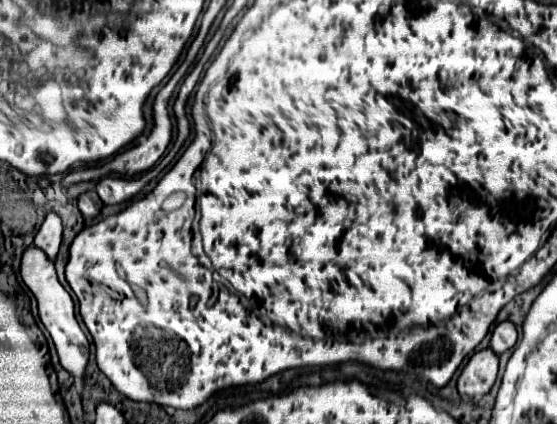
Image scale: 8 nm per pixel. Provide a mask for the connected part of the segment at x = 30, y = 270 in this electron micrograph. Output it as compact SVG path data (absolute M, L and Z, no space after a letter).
M35 246L25 248L23 256L21 256L21 278L25 282L25 286L33 292L33 296L37 298L39 304L39 318L43 322L43 326L47 328L47 332L53 338L53 344L57 348L59 354L59 362L65 370L69 370L77 380L83 378L87 360L89 360L89 342L85 338L85 334L81 332L77 320L75 320L75 312L73 312L73 300L69 296L69 292L59 284L57 280L57 272L55 272L55 262L41 250Z

